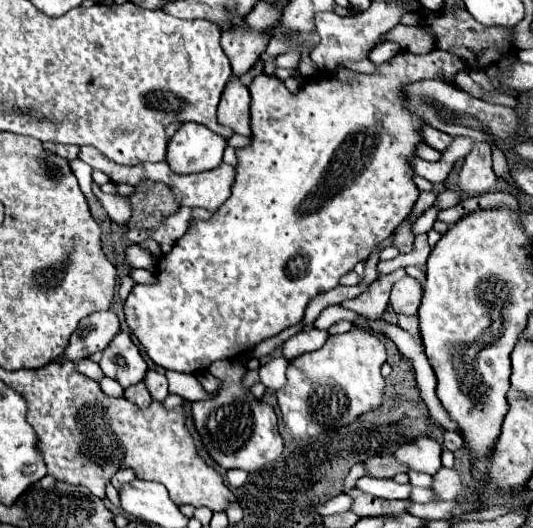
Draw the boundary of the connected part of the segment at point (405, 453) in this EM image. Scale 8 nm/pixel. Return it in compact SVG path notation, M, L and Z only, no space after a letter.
M417 437L417 441L397 449L395 457L401 463L407 463L413 471L435 475L441 467L441 445L431 437Z

